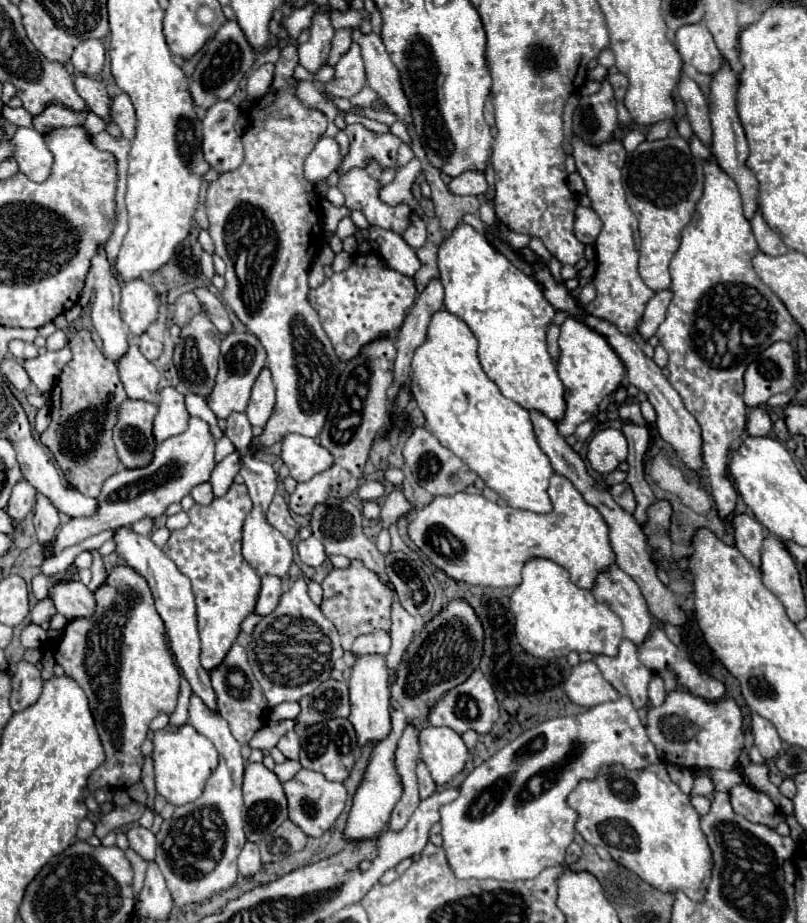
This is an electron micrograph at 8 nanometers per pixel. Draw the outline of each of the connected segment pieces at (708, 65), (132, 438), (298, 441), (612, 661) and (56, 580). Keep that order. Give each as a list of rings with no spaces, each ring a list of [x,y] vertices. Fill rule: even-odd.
[[[704,22],[678,28],[676,48],[682,56],[682,62],[694,66],[702,74],[712,76],[722,68],[722,54],[716,48],[714,38]]]
[[[124,400],[116,414],[116,428],[112,428],[118,458],[128,468],[146,466],[152,460],[154,438],[152,420],[158,408],[146,400]]]
[[[302,434],[284,436],[282,460],[296,482],[306,482],[314,474],[324,472],[334,464],[332,454],[326,448],[320,448],[318,440]]]
[[[622,640],[616,656],[598,654],[594,658],[602,676],[618,690],[618,694],[628,696],[636,708],[642,708],[648,700],[646,688],[652,678],[652,672],[644,668],[638,660],[638,648],[632,640]]]
[[[48,576],[50,600],[54,602],[56,612],[68,620],[78,616],[90,616],[94,610],[94,594],[78,580],[62,580],[60,576]]]

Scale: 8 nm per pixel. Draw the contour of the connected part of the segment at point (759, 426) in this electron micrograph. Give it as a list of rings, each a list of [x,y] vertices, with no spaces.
[[[752,408],[748,414],[748,434],[750,436],[766,436],[772,430],[772,420],[766,408]]]

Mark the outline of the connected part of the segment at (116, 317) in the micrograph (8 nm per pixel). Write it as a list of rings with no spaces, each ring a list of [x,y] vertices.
[[[100,246],[96,250],[96,254],[92,256],[90,260],[90,270],[88,270],[88,276],[86,276],[86,282],[94,288],[94,300],[90,304],[90,314],[92,314],[92,324],[96,328],[96,332],[100,334],[104,346],[102,346],[102,352],[106,358],[118,362],[118,358],[128,350],[128,328],[126,324],[122,322],[120,318],[120,310],[118,310],[118,304],[120,304],[120,284],[112,272],[112,264],[110,260],[106,258],[106,250],[104,246]]]

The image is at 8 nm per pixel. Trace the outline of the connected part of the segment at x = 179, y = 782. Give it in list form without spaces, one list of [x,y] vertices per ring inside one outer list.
[[[190,724],[182,726],[164,726],[154,732],[154,772],[156,772],[156,792],[166,798],[168,804],[180,806],[194,802],[204,788],[204,782],[210,778],[218,766],[218,752],[206,736],[200,736]]]

